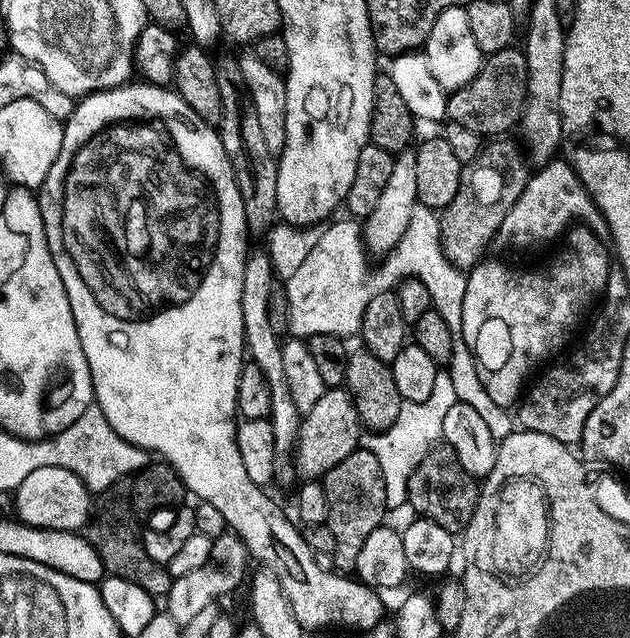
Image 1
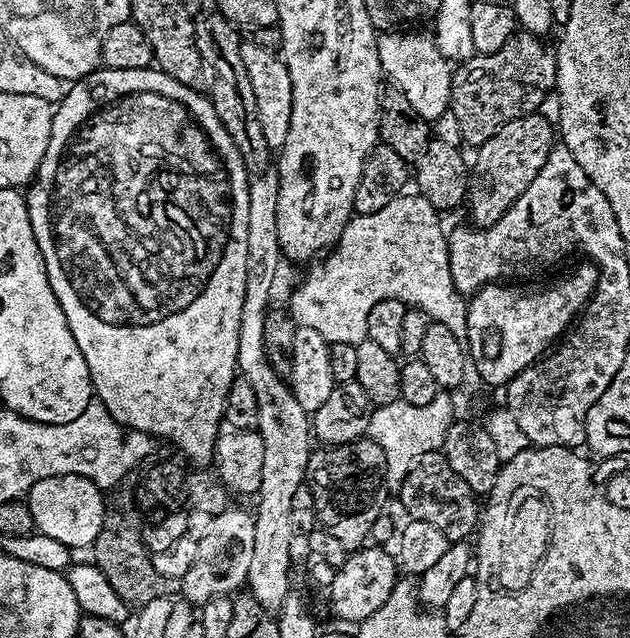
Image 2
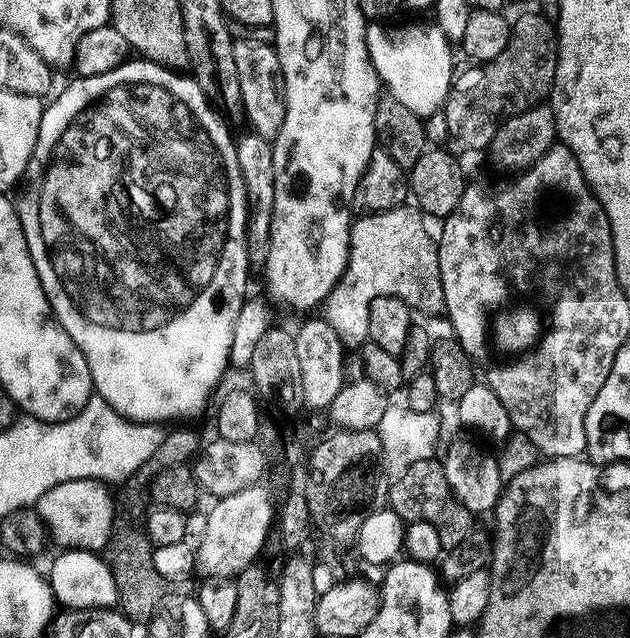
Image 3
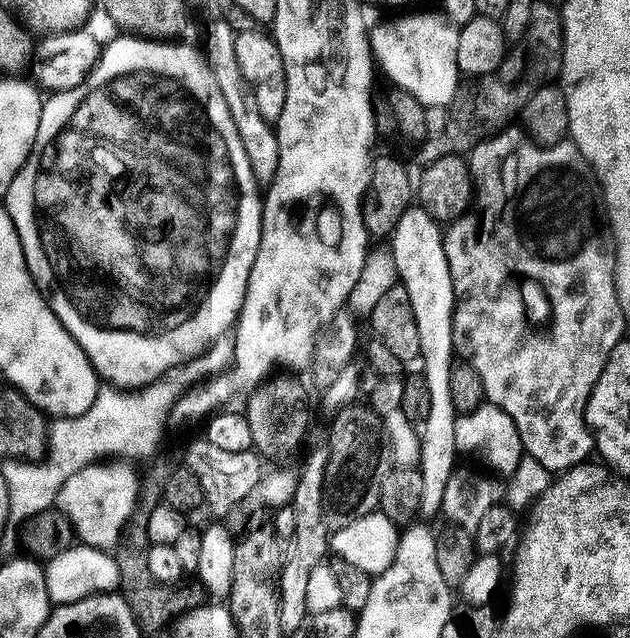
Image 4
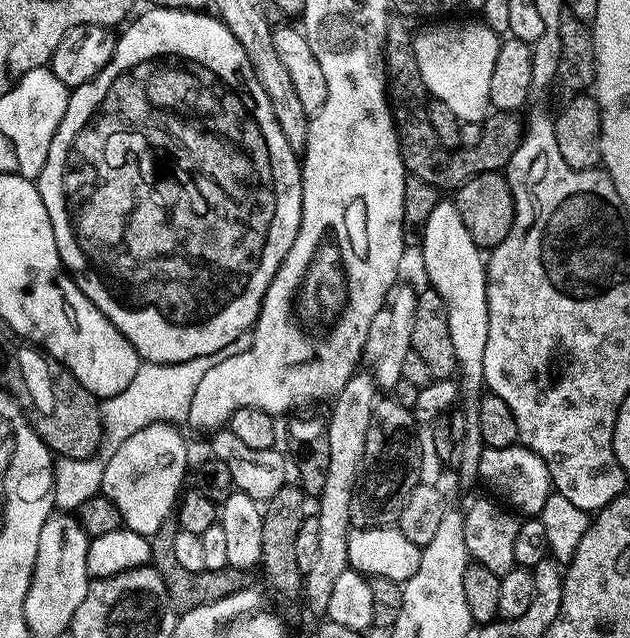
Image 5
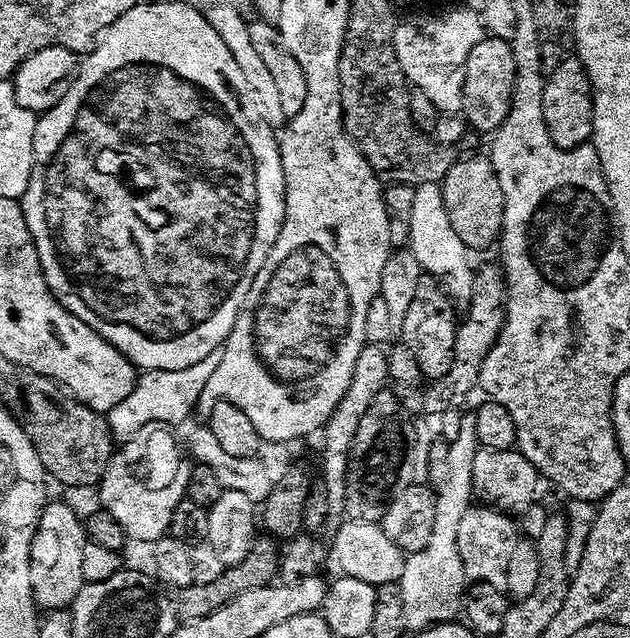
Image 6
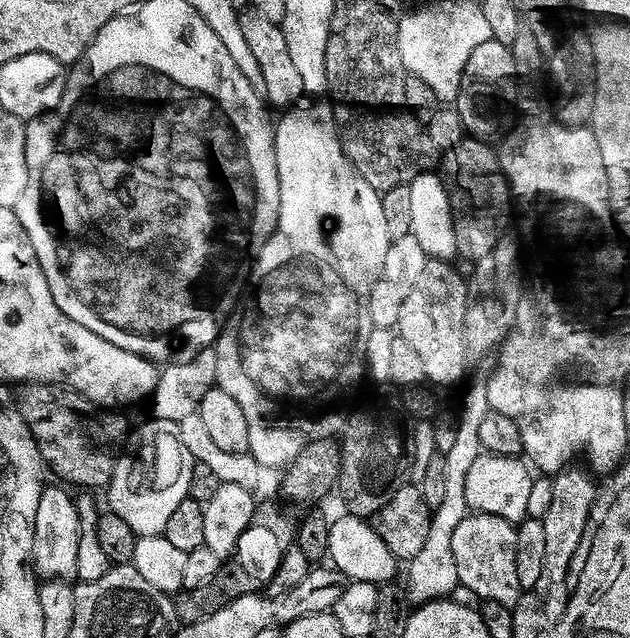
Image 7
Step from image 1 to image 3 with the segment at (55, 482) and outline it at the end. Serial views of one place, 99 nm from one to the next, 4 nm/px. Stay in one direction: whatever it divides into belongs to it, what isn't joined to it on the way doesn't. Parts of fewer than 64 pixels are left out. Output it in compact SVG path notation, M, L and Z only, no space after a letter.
M71 480L46 490L34 506L48 528L48 535L60 543L61 549L80 549L82 551L103 553L112 533L112 523L116 517L114 496L108 493L107 483L99 480Z

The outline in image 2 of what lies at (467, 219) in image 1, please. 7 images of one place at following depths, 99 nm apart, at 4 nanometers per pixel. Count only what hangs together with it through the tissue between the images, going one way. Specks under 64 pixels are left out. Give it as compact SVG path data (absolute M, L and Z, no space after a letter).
M531 112L522 118L514 118L514 122L506 122L506 126L502 126L502 130L494 134L494 138L479 145L475 149L476 165L472 164L470 168L470 183L466 195L466 207L468 206L473 220L471 223L477 229L485 229L498 222L530 186L530 182L538 178L538 170L546 166L546 158L550 158L553 147L553 121L551 124L540 112Z

